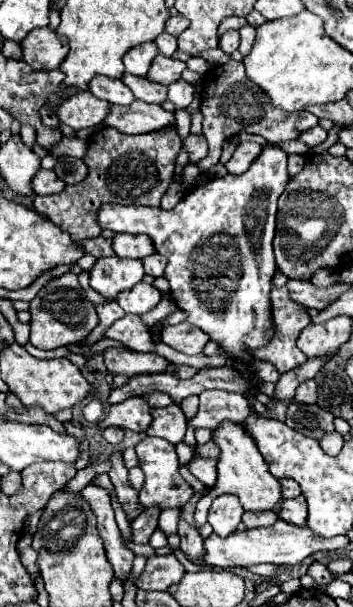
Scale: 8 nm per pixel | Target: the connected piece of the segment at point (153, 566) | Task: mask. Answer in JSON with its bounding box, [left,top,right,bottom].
[136,556,186,590]

